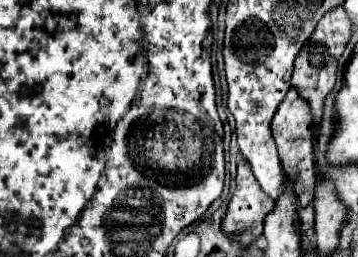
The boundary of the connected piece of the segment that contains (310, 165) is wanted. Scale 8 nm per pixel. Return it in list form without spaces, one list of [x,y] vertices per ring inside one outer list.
[[[289,88],[287,96],[279,104],[279,108],[273,116],[273,122],[271,122],[271,130],[273,130],[273,138],[277,142],[283,170],[285,170],[287,178],[291,178],[295,182],[299,206],[305,208],[307,204],[311,204],[313,194],[315,194],[315,184],[317,184],[317,172],[315,172],[315,160],[313,160],[313,136],[315,136],[313,130],[315,130],[315,126],[313,126],[311,108],[307,106],[307,100],[301,98],[297,88]]]

